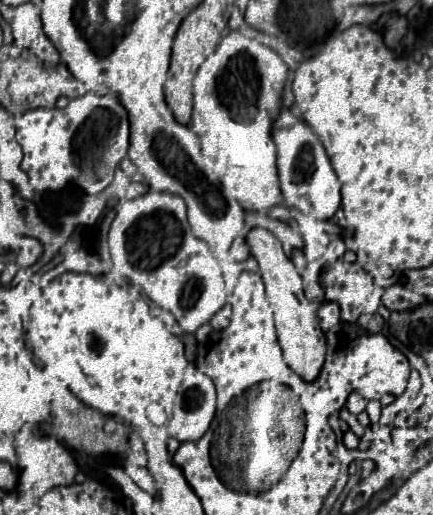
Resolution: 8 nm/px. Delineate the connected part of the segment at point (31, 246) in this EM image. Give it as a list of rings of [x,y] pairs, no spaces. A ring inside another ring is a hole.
[[[23,235],[23,267],[31,267],[43,255],[43,243],[35,237]]]

